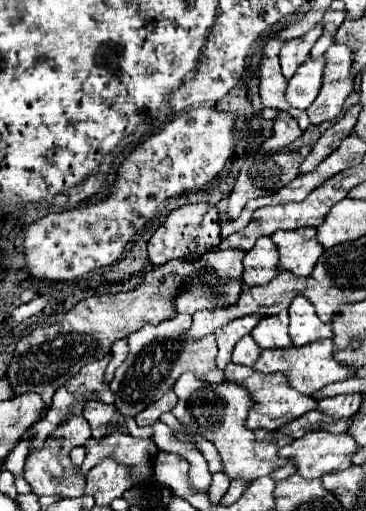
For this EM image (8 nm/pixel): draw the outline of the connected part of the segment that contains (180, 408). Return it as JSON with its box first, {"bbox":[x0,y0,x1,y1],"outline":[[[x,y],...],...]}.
{"bbox":[172,373,290,481],"outline":[[[184,373],[176,385],[174,393],[178,395],[178,403],[172,409],[172,413],[192,431],[200,433],[204,439],[208,439],[220,453],[224,463],[224,473],[230,481],[242,479],[242,481],[254,481],[262,475],[270,475],[274,469],[286,465],[286,459],[280,459],[276,451],[284,445],[288,445],[290,437],[280,437],[278,441],[272,441],[272,431],[250,431],[246,429],[246,415],[252,409],[252,401],[246,389],[232,383],[220,383],[220,385],[204,385],[202,381],[196,381],[192,373]]]}

